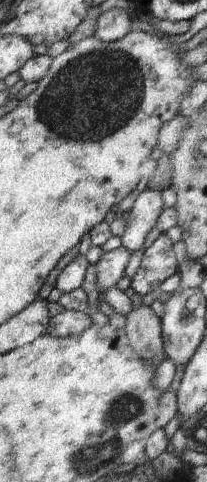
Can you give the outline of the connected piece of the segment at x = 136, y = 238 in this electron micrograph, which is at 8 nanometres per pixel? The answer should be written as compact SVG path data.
M145 189L134 200L126 222L126 230L121 236L121 246L132 253L142 246L146 234L155 227L156 220L163 210L161 194Z

